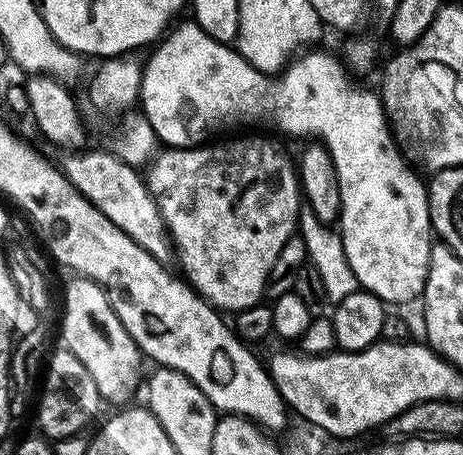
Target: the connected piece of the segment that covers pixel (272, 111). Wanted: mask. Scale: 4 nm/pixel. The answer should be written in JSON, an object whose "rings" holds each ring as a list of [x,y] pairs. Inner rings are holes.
{"rings":[[[185,19],[176,30],[174,29],[175,28],[151,50],[153,53],[149,55],[148,62],[145,60],[142,65],[144,74],[142,75],[142,83],[140,84],[140,99],[138,105],[142,110],[142,116],[148,120],[157,138],[159,138],[165,146],[173,149],[188,149],[192,145],[207,142],[209,138],[211,138],[208,136],[210,136],[211,133],[218,132],[219,129],[236,129],[239,125],[252,125],[255,121],[264,121],[269,117],[282,132],[289,133],[292,137],[315,139],[327,149],[328,154],[332,156],[336,164],[338,183],[342,191],[342,207],[340,208],[338,232],[341,242],[345,247],[346,259],[349,261],[354,275],[357,276],[359,288],[373,293],[373,295],[385,303],[391,303],[391,301],[393,301],[396,305],[404,305],[407,301],[414,300],[415,297],[417,300],[424,292],[424,284],[428,278],[428,264],[430,263],[430,255],[432,254],[432,246],[434,244],[432,217],[428,214],[428,191],[425,182],[420,182],[421,174],[404,160],[403,153],[401,153],[400,148],[396,146],[396,138],[392,136],[392,131],[388,123],[388,115],[384,111],[383,100],[381,100],[377,94],[375,97],[368,89],[355,89],[351,81],[353,78],[350,76],[349,70],[339,56],[331,57],[328,53],[308,53],[305,57],[297,56],[283,71],[275,75],[269,75],[262,70],[255,69],[231,44],[210,39],[210,35],[206,35],[206,31],[202,31],[202,27],[198,27],[195,21],[191,19]]]}

